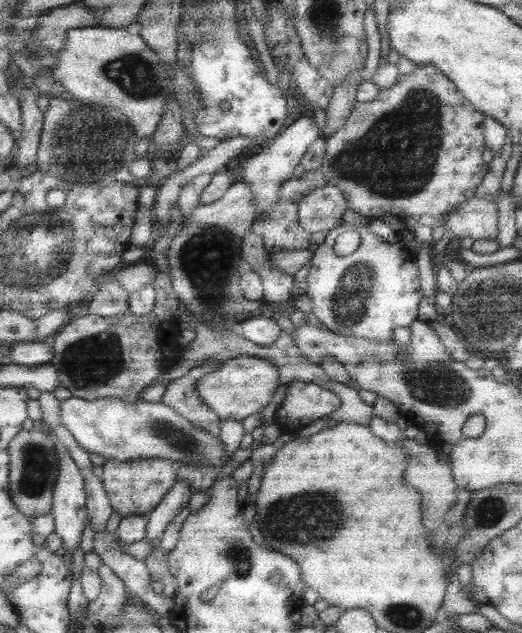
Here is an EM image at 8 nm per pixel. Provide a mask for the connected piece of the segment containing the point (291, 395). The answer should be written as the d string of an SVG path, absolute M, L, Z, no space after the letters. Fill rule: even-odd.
M294 382L289 384L284 401L278 406L276 412L276 423L281 430L296 430L296 428L304 428L310 422L318 420L318 418L328 417L336 409L340 408L340 400L334 392L320 387L318 384Z

